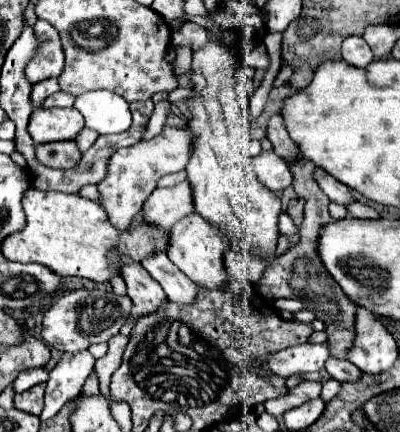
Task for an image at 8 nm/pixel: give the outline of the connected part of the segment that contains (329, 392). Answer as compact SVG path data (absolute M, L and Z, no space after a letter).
M330 379L330 381L326 381L326 383L324 383L324 387L322 387L322 399L324 399L326 403L328 403L328 401L332 401L338 393L340 393L340 383L338 383L338 381Z

